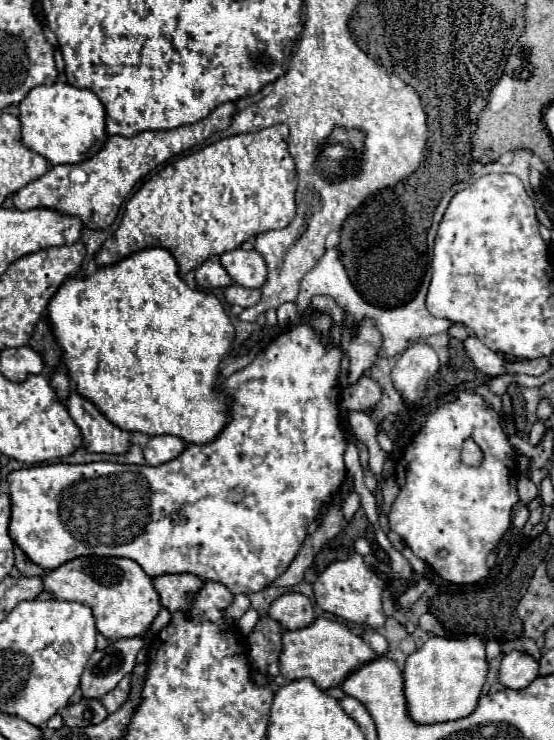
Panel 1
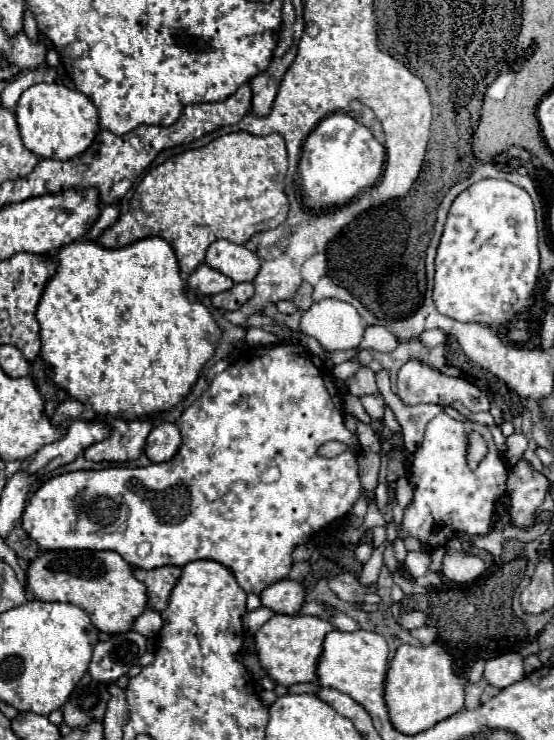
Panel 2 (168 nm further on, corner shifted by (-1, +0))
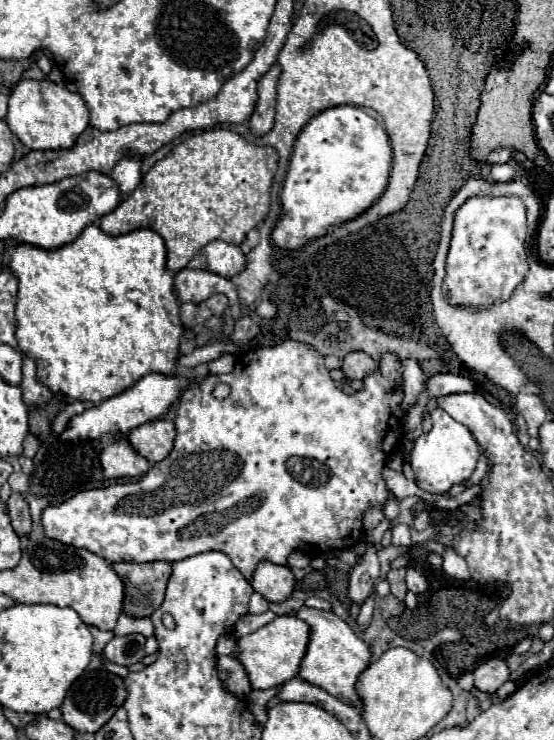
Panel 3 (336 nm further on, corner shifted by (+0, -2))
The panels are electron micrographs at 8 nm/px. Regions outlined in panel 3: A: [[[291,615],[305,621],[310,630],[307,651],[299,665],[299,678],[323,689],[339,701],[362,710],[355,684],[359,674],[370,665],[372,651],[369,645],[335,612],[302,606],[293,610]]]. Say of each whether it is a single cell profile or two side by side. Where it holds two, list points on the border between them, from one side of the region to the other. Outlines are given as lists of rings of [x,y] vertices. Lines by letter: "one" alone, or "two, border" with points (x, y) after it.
A: one

